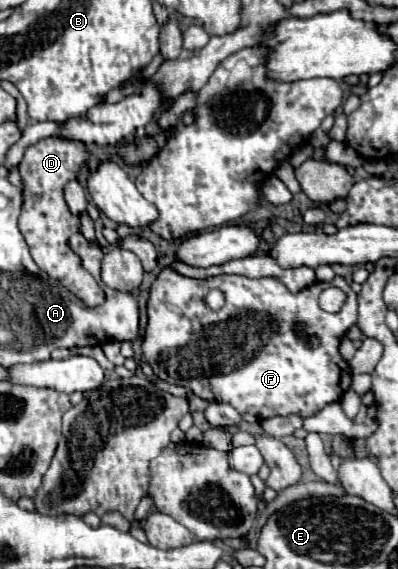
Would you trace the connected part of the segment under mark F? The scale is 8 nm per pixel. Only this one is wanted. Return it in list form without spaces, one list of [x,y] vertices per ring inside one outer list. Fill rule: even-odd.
[[[165,267],[151,285],[147,301],[147,327],[141,343],[143,359],[151,365],[153,373],[171,383],[181,385],[207,401],[223,401],[233,405],[239,413],[251,413],[255,417],[273,417],[299,413],[309,417],[323,409],[329,403],[341,399],[349,389],[351,369],[345,359],[339,355],[339,339],[345,331],[357,323],[357,293],[345,283],[343,277],[335,277],[333,283],[319,283],[301,289],[293,295],[281,281],[275,277],[249,279],[241,275],[219,275],[211,279],[189,279],[183,277],[171,267]],[[325,287],[339,287],[347,293],[347,301],[339,313],[327,313],[319,307],[317,297]],[[209,289],[221,289],[225,293],[225,305],[219,311],[213,311],[205,305],[205,295]],[[303,321],[311,335],[321,339],[317,349],[307,349],[303,341],[295,335],[293,325]]]

